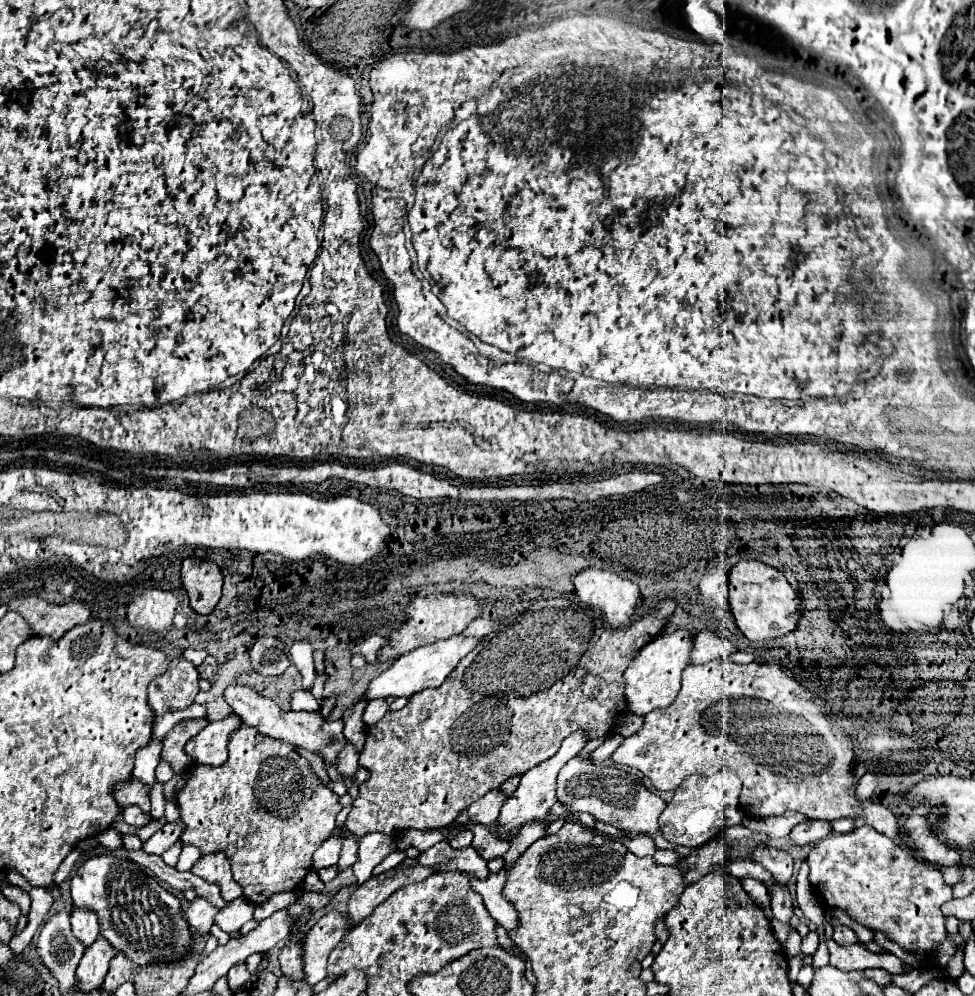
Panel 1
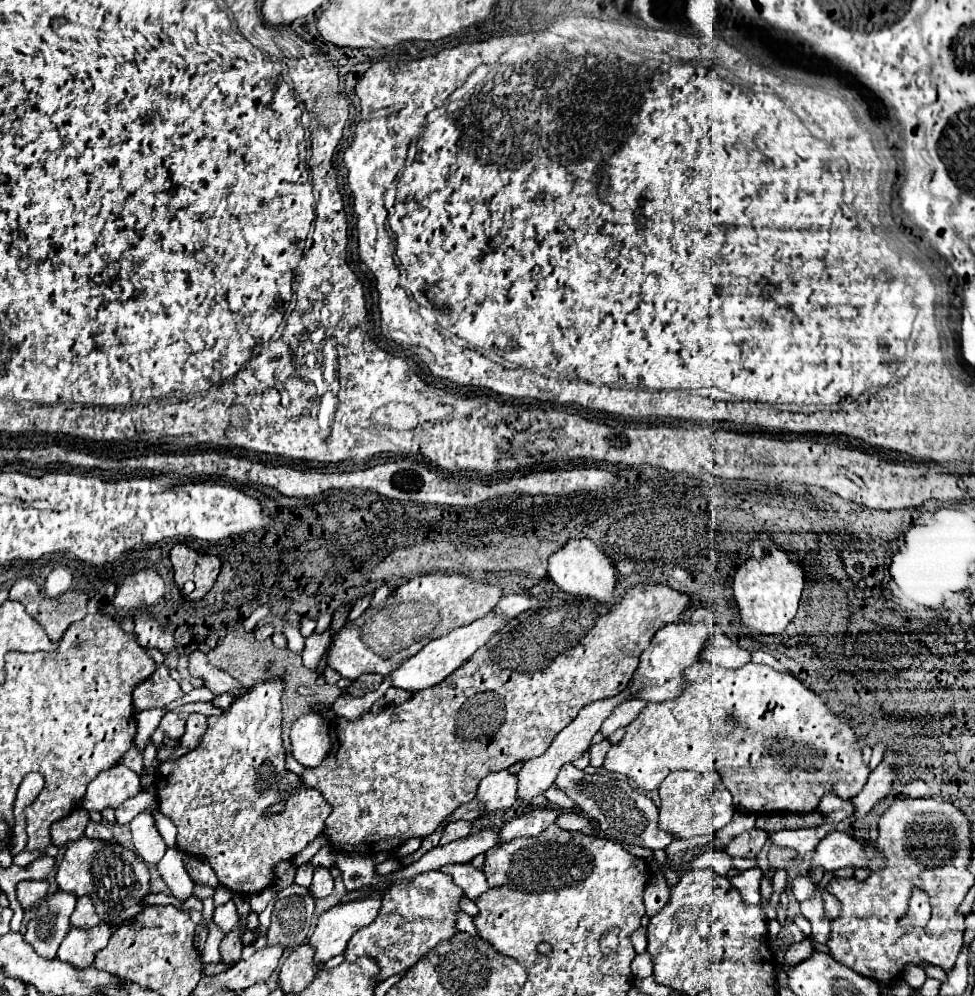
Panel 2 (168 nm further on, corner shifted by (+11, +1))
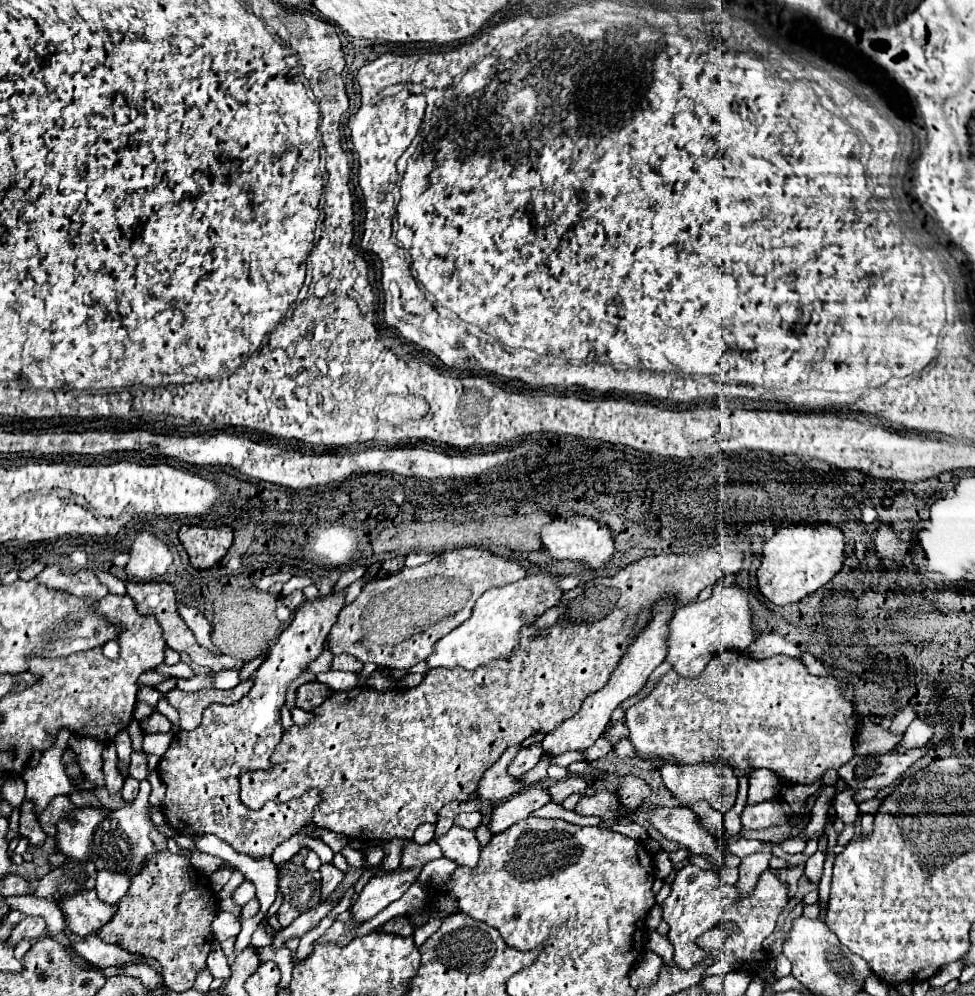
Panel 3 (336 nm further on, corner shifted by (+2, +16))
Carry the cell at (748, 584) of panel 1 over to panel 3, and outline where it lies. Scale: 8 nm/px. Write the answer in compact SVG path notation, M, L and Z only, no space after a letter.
M794 526L780 528L776 534L764 544L762 564L756 572L758 590L776 606L788 606L800 602L808 594L822 588L840 568L844 556L846 540L838 528L832 526Z

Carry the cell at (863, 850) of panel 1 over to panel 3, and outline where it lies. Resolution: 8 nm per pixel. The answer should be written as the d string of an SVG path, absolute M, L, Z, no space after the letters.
M846 792L836 794L836 798L834 798L834 808L836 808L838 820L842 820L846 826L854 826L854 824L856 824L858 806L856 806L854 802L846 802Z

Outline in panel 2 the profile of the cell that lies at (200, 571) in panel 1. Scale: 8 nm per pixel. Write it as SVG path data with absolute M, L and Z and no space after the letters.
M177 543L171 549L169 557L173 563L173 571L175 571L175 583L179 585L179 589L183 589L187 581L195 583L195 589L189 595L191 601L205 597L205 593L215 585L215 579L221 569L219 557L197 553L183 543Z

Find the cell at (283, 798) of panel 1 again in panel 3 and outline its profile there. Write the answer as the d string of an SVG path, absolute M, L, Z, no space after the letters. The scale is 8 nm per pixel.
M344 592L330 594L306 602L296 614L290 626L270 646L268 656L260 664L254 676L254 686L236 704L210 704L204 710L202 724L190 732L180 730L166 754L160 760L158 774L166 784L166 800L162 802L162 814L176 834L202 836L214 834L228 842L236 852L252 858L270 858L274 848L284 840L298 834L312 822L312 812L320 804L320 790L308 790L298 800L290 800L278 806L266 806L250 810L240 800L240 772L244 770L270 770L272 754L282 740L280 710L286 704L286 690L298 678L302 670L322 652L322 644L336 624L336 616L342 610Z

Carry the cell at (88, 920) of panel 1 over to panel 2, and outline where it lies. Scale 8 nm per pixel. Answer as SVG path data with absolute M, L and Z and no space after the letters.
M79 897L77 907L75 907L73 915L71 915L71 923L73 923L75 927L81 927L81 929L91 929L91 927L95 927L99 921L101 921L101 919L99 919L99 915L97 915L97 911L95 911L95 907L93 907L93 901L91 901L89 897Z

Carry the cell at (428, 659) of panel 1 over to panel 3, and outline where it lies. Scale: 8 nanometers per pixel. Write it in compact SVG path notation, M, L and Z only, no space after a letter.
M538 574L538 576L526 576L518 582L490 588L484 592L484 596L476 602L472 616L464 620L458 628L454 628L450 634L442 636L434 644L434 652L426 658L428 668L466 668L476 670L478 666L494 660L494 658L506 658L518 644L518 632L526 622L532 622L538 614L558 604L562 592L556 588L558 576L552 574Z

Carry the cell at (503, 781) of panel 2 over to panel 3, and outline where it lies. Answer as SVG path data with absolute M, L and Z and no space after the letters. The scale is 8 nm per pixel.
M534 744L530 748L520 748L516 758L508 766L508 774L516 780L522 778L526 772L530 772L538 764L540 756L542 756L542 748L538 748L538 744Z

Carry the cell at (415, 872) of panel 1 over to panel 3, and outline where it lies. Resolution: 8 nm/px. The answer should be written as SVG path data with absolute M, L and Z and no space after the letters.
M530 786L524 792L510 796L504 804L496 806L492 810L492 818L488 824L488 830L492 834L500 834L506 828L510 828L512 824L526 820L532 812L536 812L538 808L542 808L548 802L546 790L540 786Z

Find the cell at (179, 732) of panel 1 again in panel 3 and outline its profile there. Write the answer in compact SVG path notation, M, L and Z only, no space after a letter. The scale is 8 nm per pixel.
M252 678L246 682L240 682L232 690L218 690L218 688L202 688L196 692L172 690L166 694L166 698L168 698L170 706L174 706L180 714L180 728L182 730L194 730L200 724L200 718L202 718L202 712L206 706L210 706L212 702L234 704L242 696L246 696L250 686L252 686Z

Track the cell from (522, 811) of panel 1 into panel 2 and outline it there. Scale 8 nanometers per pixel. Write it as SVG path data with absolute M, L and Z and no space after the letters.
M629 689L621 691L619 695L615 697L609 697L609 699L603 699L603 701L595 701L587 707L583 707L577 715L575 721L571 721L551 743L551 747L539 755L539 757L533 757L533 759L527 759L523 769L517 773L519 777L519 789L517 789L517 797L519 799L531 799L535 795L543 795L553 783L555 783L555 777L559 773L559 769L565 765L565 763L573 763L577 757L581 757L589 747L591 747L591 737L601 729L601 723L613 713L613 709L617 705L621 705L623 701L629 701L633 699L633 695L629 695Z

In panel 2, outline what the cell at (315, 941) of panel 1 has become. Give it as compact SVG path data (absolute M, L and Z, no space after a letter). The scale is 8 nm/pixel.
M369 895L349 903L339 903L331 911L319 917L319 923L311 937L311 947L315 947L315 959L319 963L329 961L345 951L345 945L361 927L373 923L377 911L381 909L381 895Z

